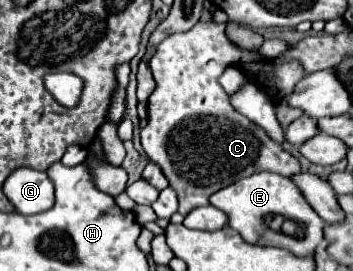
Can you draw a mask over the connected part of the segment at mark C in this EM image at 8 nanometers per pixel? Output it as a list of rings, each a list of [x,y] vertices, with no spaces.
[[[198,21],[190,31],[166,37],[152,61],[150,69],[156,79],[156,89],[150,95],[150,119],[142,129],[142,147],[150,161],[158,163],[178,193],[180,215],[188,215],[200,205],[208,205],[208,197],[218,189],[248,177],[258,171],[272,171],[292,177],[300,171],[300,163],[282,145],[274,143],[262,127],[242,117],[228,101],[228,95],[218,83],[226,67],[242,67],[250,79],[266,87],[266,93],[278,93],[282,125],[290,125],[302,115],[302,109],[286,105],[286,97],[294,85],[306,75],[300,61],[270,63],[258,51],[238,49],[228,41],[224,23]]]

